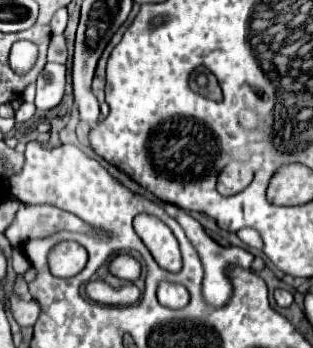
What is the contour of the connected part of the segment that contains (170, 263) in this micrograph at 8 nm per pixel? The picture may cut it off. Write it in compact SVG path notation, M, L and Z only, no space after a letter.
M137 215L135 217L135 231L145 243L145 247L151 251L153 259L167 271L181 269L181 253L179 243L173 235L173 231L163 223L157 221L157 217L151 215Z

